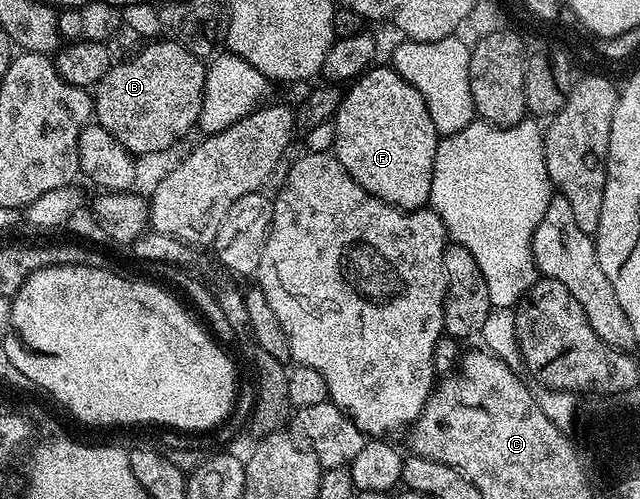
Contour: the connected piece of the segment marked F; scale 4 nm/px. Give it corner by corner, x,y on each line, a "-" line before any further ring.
389,65
378,66
359,74
349,83
342,95
338,113
332,119
334,126
334,147
332,153
340,165
372,196
397,206
399,210
420,210
430,201
432,172
436,164
436,148
440,135
433,126
424,98
397,71

